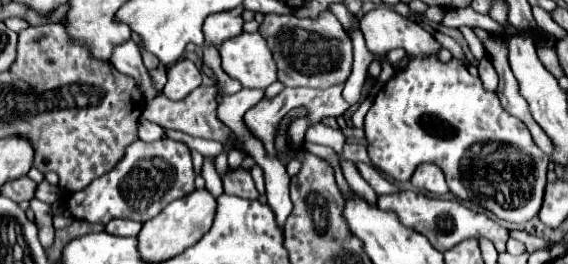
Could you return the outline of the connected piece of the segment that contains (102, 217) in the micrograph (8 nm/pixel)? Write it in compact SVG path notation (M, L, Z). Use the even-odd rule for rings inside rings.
M158 139L152 143L134 141L128 145L118 165L94 179L86 189L66 197L66 207L76 219L90 223L108 223L110 219L124 217L146 223L156 217L168 203L182 199L194 191L195 172L192 169L192 155L186 143L174 139Z

